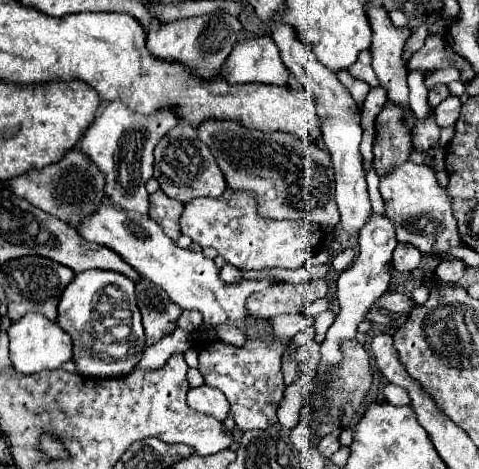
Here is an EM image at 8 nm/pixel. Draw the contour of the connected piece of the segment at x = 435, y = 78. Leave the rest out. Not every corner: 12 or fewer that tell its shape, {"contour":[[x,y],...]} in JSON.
{"contour":[[456,68],[426,74],[424,86],[430,90],[438,84],[460,80]]}

